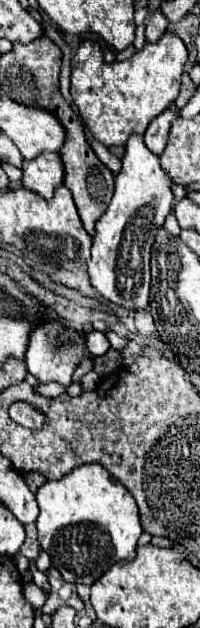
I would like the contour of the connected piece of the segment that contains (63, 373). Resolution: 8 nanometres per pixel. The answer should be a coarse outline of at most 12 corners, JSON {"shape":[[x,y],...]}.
{"shape":[[61,319],[31,333],[27,371],[69,385],[89,355],[85,333]]}

